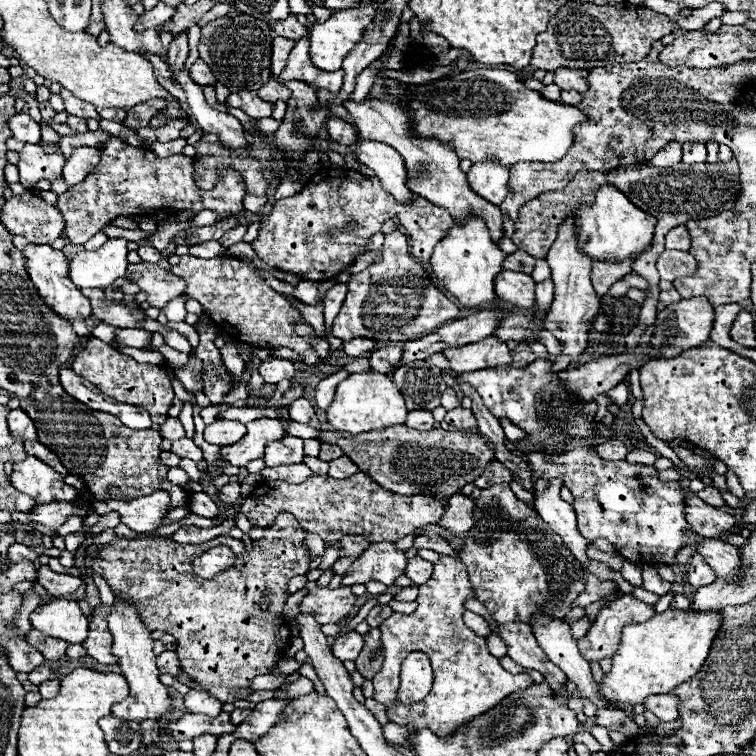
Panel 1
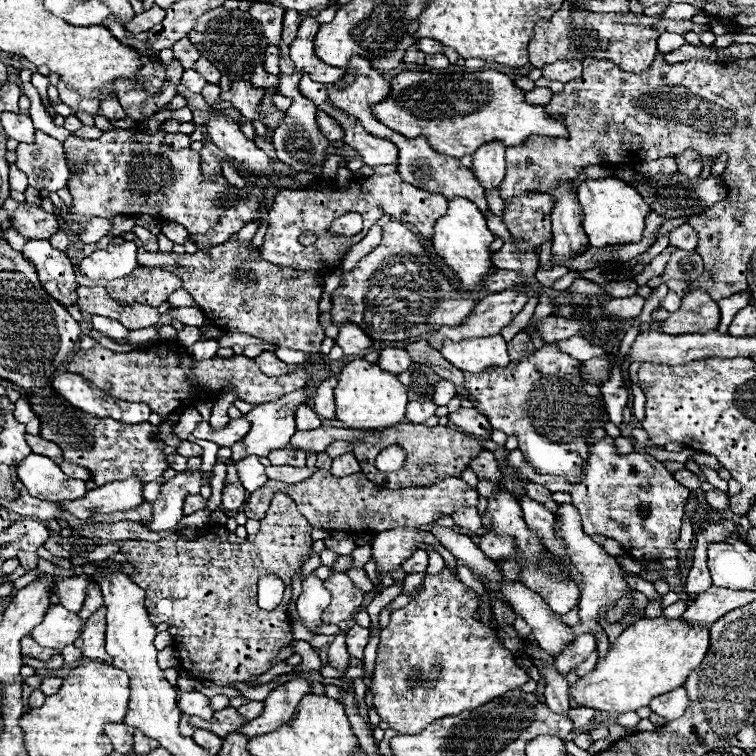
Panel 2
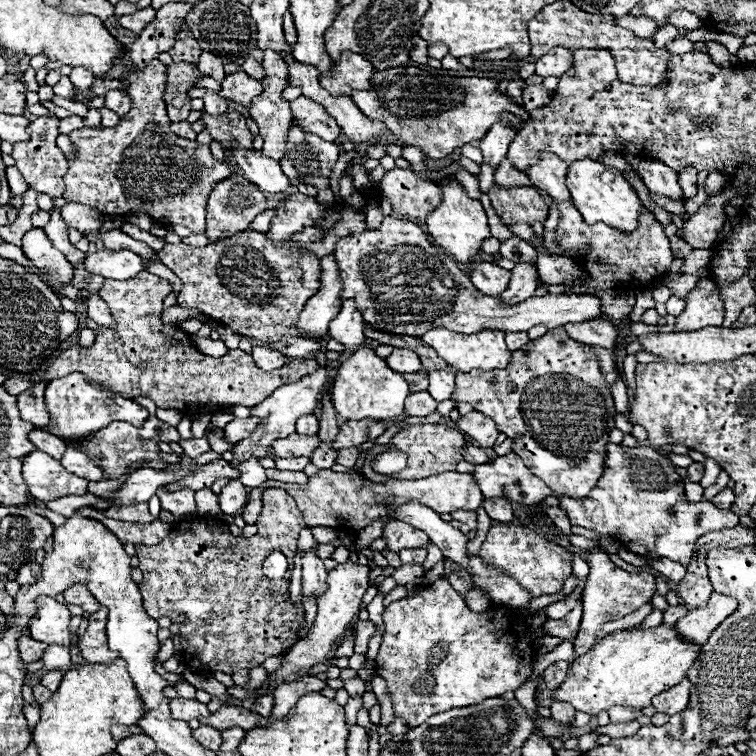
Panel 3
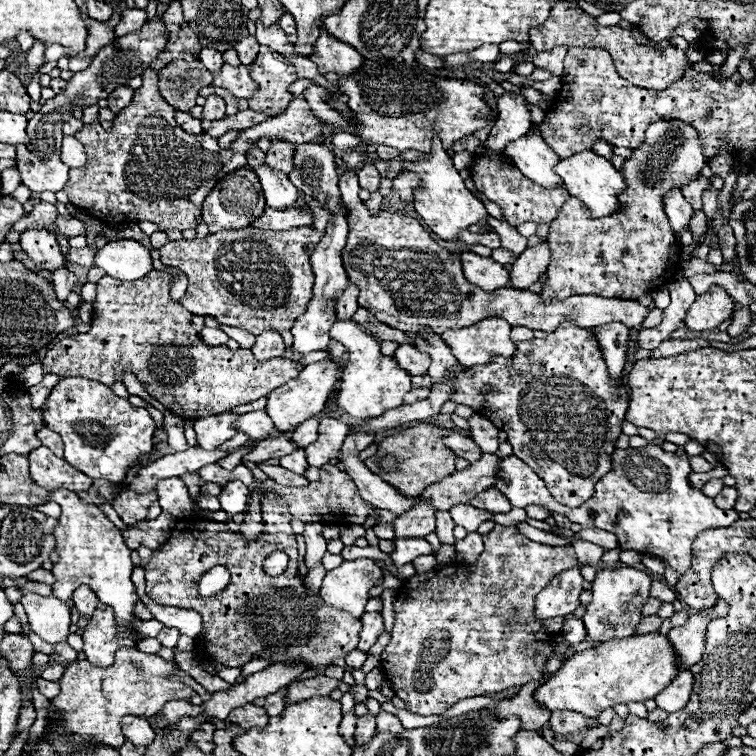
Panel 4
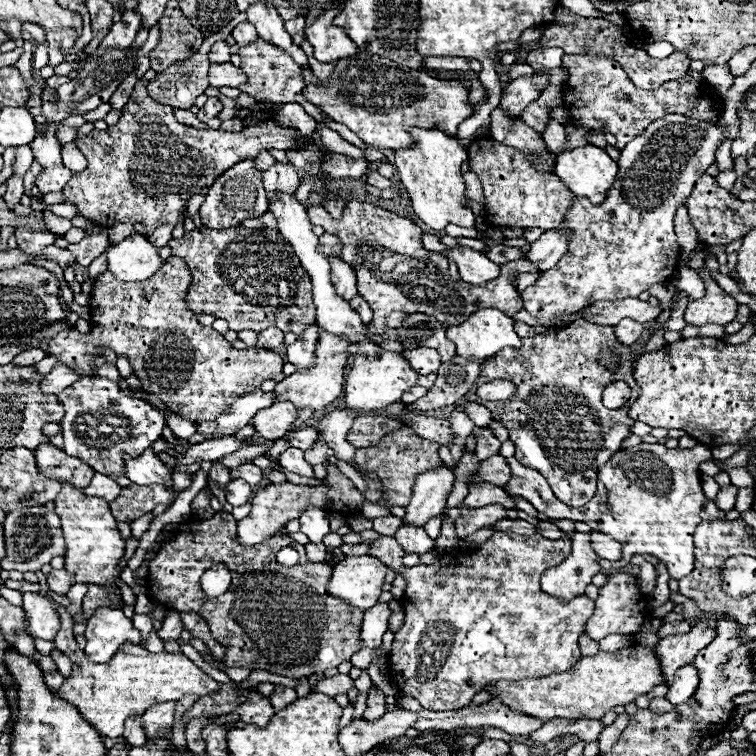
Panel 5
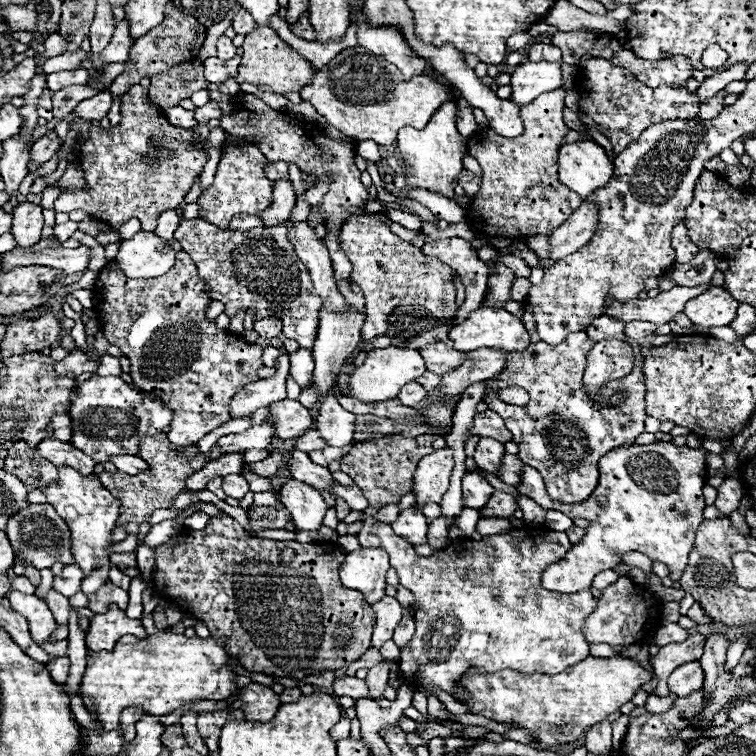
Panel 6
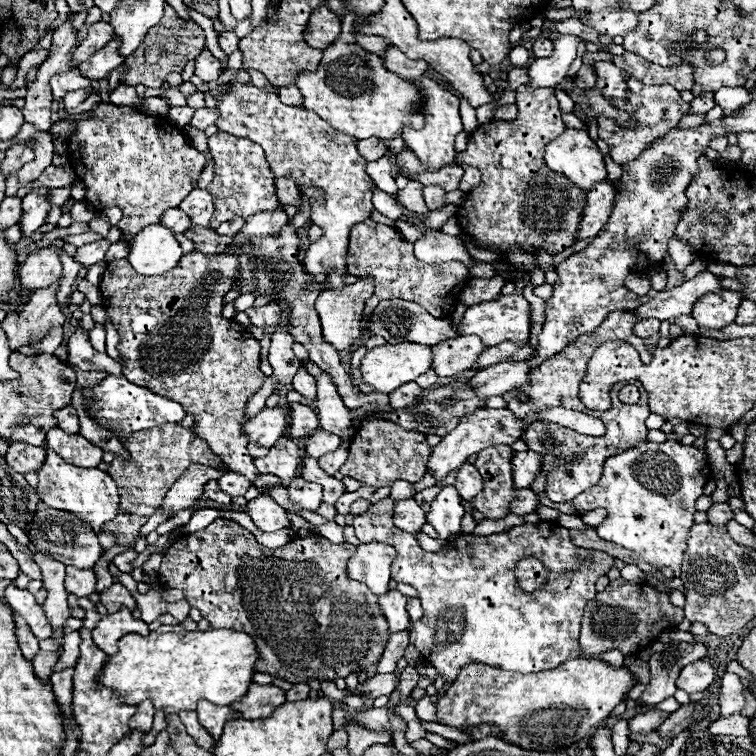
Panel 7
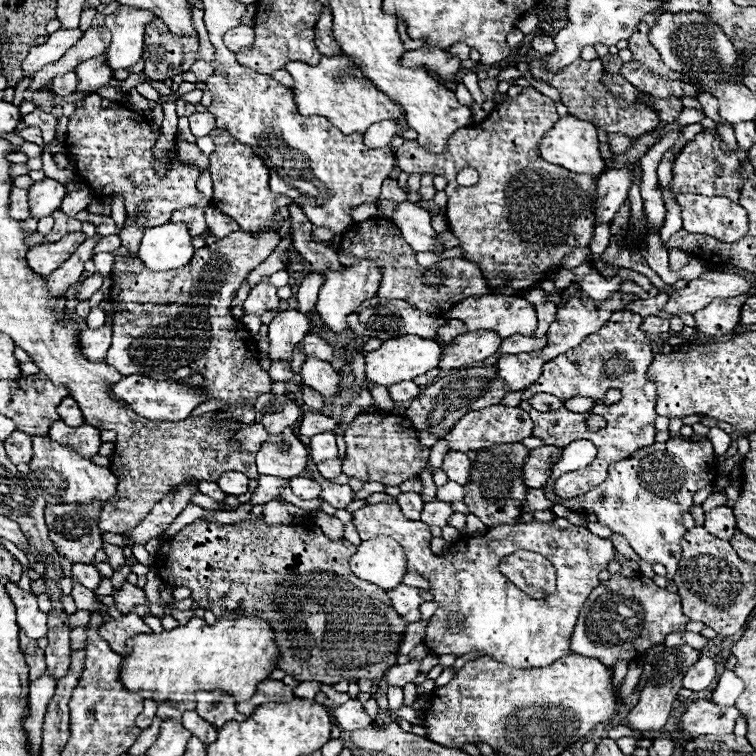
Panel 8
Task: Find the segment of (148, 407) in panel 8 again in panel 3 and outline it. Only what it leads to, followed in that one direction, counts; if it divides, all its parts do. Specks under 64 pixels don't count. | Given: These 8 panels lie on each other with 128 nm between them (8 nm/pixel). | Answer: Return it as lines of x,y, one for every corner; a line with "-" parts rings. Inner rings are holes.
72,372
64,378
50,380
46,384
46,408
50,414
48,430
70,442
78,442
84,436
88,436
90,432
98,432
98,428
102,428
114,420
142,426
144,420
148,418
148,410
144,406
136,404
134,400
126,400
110,390
104,390
100,384
92,382
88,376
84,376
80,372
-
68,446
66,448
66,454
62,456
60,464
68,470
68,472
74,472
76,476
82,476
86,480
102,480
102,470
98,466
94,466
94,460
90,460
86,454
78,452
76,448

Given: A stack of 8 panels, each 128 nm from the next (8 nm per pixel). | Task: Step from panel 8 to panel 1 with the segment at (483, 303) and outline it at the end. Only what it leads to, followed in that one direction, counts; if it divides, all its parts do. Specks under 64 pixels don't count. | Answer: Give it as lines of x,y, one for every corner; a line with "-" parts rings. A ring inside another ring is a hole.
494,336
474,344
466,344
462,348
448,348
444,350
444,356
450,360
450,368
456,374
508,366
512,362
508,346
500,340
494,340

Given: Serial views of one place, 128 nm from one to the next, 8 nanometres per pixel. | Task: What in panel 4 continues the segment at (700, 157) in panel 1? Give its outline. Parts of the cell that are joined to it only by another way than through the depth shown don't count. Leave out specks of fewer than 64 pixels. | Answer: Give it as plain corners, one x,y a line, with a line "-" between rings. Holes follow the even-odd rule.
704,176
692,178
692,180
682,188
684,198
692,204
694,210
702,210
702,190
704,190
704,188
708,188
708,178
704,178

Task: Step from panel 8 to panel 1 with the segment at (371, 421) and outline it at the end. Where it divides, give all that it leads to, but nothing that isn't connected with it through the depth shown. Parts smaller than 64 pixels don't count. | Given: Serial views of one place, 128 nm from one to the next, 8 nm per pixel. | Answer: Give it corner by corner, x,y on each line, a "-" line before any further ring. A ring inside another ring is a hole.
402,424
402,426
386,428
382,432
368,432
362,436
346,436
346,434
322,430
318,440
340,446
344,454
362,472
366,472
378,486
394,494
404,494
404,496
426,494
436,500
444,500
448,496
458,494
462,486
476,480
494,460
494,452
480,434
446,432
442,428
420,432

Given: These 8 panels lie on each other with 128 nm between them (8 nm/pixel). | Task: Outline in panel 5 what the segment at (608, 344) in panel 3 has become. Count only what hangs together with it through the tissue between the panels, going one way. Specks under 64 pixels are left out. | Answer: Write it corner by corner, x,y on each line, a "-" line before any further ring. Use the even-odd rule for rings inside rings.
620,320
616,326
614,326
614,334
616,334
616,340
624,346
632,346
640,334
644,332
644,326
634,322
634,320

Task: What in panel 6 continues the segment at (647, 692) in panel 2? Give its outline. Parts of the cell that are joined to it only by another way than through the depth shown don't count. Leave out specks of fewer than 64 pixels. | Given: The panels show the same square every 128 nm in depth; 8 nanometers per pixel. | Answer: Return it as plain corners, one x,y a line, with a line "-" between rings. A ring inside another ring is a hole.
618,654
612,658
588,656
554,676
518,674
512,670
480,674
478,668
472,668
462,678
462,684
470,694
466,706
472,714
480,714
502,724
516,722
530,732
540,732
536,742
556,746
578,740
586,728
604,720
622,704
630,702
642,684
650,682
652,678
652,672
640,666
636,660

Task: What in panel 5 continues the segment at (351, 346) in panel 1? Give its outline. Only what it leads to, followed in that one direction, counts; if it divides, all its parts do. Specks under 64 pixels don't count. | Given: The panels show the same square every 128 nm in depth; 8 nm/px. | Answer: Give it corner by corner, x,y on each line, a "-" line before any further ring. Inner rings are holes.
330,258
330,264
332,264
332,284
338,290
338,296
342,296
346,302
352,300
358,294
356,276
352,268
340,258

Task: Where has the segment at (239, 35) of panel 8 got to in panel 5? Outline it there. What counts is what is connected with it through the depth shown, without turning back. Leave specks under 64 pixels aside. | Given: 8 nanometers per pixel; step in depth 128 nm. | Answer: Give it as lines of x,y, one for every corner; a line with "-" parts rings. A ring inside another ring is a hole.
216,42
214,46
212,46
212,50
210,50
210,54
208,54
208,60
210,60
210,64
224,64
224,62
230,62
230,48
228,48
228,44
226,42

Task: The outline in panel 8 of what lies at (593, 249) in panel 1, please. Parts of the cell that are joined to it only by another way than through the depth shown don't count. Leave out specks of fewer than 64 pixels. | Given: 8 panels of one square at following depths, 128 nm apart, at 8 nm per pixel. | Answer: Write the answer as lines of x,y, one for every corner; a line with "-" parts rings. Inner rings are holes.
566,116
560,118
558,124
554,124
554,128
550,132
546,132
544,140
540,142
540,154
546,162
550,164
558,164
570,172
576,174
590,174
590,176
598,176
606,170
604,160
600,158
600,150
598,150
598,136
596,136
596,126
584,120
578,120
574,116

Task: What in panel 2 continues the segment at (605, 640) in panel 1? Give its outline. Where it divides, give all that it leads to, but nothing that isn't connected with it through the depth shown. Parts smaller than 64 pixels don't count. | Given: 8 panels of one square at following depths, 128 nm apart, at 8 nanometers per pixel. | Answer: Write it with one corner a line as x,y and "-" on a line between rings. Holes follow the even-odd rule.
580,634
578,640
574,638
574,644
566,648
566,652
554,660
554,666
558,668
558,672
568,674
578,662
584,662
594,650
596,650
594,634

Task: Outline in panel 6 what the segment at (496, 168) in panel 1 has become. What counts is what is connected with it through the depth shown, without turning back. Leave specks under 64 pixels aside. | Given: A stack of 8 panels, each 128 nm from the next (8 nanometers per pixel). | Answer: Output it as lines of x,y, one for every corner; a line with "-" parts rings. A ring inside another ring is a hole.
526,62
512,74
512,96
508,100
522,106
544,92
560,88
560,84
560,62

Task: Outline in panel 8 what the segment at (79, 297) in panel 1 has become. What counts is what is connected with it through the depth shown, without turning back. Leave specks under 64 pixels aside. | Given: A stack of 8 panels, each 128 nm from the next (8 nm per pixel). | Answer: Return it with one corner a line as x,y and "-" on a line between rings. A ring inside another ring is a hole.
52,178
34,182
34,186
28,188
30,196
30,216
32,218
46,218
50,216
54,210
60,208
62,200
64,200
64,186

